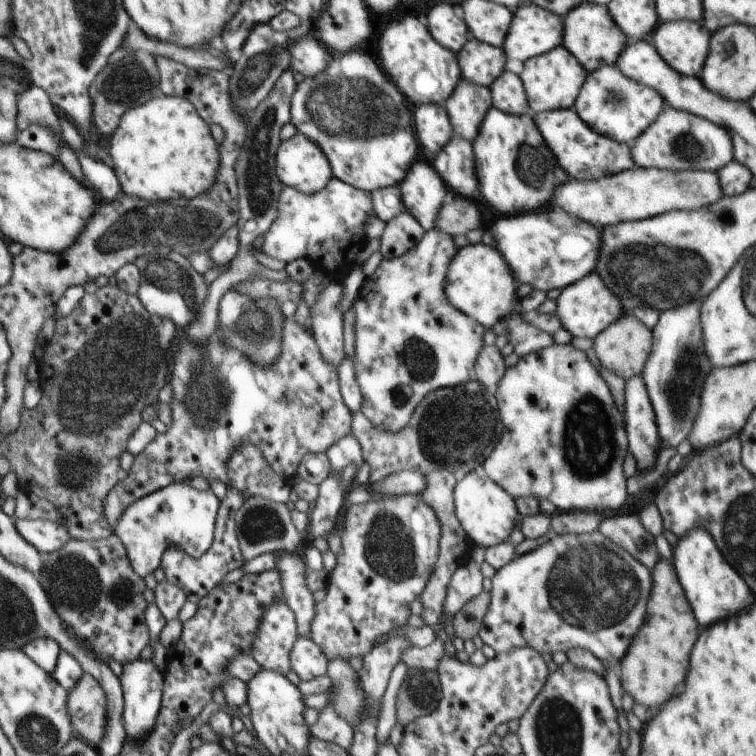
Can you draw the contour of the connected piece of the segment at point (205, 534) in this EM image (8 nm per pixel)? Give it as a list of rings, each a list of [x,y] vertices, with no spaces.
[[[187,481],[172,483],[130,504],[114,526],[113,534],[123,541],[133,568],[144,578],[161,566],[170,546],[200,558],[212,546],[220,503],[212,490],[204,492]]]

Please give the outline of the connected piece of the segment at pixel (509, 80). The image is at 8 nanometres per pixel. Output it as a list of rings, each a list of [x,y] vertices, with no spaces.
[[[505,70],[489,88],[492,104],[498,110],[514,116],[531,113],[530,102],[526,98],[526,90],[520,76]]]

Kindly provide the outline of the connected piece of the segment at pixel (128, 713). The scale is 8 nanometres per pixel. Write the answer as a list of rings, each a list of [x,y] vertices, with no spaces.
[[[139,657],[132,662],[124,662],[121,665],[121,688],[124,690],[125,696],[125,733],[127,734],[127,738],[132,738],[132,740],[144,740],[156,726],[157,716],[162,706],[165,677],[162,670],[159,670],[155,666],[153,660],[147,661]]]

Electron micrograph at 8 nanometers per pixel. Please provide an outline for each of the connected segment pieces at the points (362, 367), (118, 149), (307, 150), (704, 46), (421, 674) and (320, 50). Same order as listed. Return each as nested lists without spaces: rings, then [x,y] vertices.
[[[432,229],[427,230],[422,236],[422,240],[418,241],[418,244],[414,245],[404,254],[404,256],[399,257],[386,257],[380,261],[380,266],[376,268],[376,272],[372,276],[366,277],[362,287],[360,288],[357,297],[354,299],[354,303],[351,306],[353,309],[355,317],[355,354],[354,359],[354,374],[356,375],[356,380],[360,386],[362,393],[362,414],[366,416],[368,420],[379,431],[386,432],[398,432],[404,428],[409,422],[410,418],[414,414],[414,410],[424,397],[433,390],[438,390],[439,388],[457,387],[459,384],[466,384],[470,382],[470,370],[476,368],[476,360],[478,360],[478,354],[482,352],[484,348],[484,332],[487,330],[482,324],[476,322],[476,320],[466,316],[460,310],[456,310],[450,302],[446,299],[446,294],[444,294],[444,288],[446,288],[446,272],[448,272],[448,265],[451,260],[454,260],[456,252],[458,252],[458,247],[454,243],[454,236],[442,232],[442,230]]]
[[[160,95],[139,104],[126,112],[121,126],[111,135],[110,151],[113,170],[120,182],[121,190],[128,196],[144,198],[148,202],[189,201],[201,194],[206,194],[216,182],[216,174],[220,168],[220,152],[212,138],[209,124],[198,114],[194,105],[186,98]]]
[[[296,133],[284,140],[276,153],[276,174],[284,187],[314,194],[332,180],[332,168],[322,148],[310,138]]]
[[[690,20],[658,24],[649,40],[656,52],[677,73],[699,77],[708,58],[712,32],[702,22]]]
[[[408,667],[408,674],[396,697],[397,722],[405,727],[412,720],[434,712],[441,698],[441,684],[437,671]]]
[[[311,34],[292,42],[290,54],[292,54],[291,67],[302,73],[305,78],[314,78],[320,72],[324,72],[333,57],[332,51],[319,44],[319,40]]]

